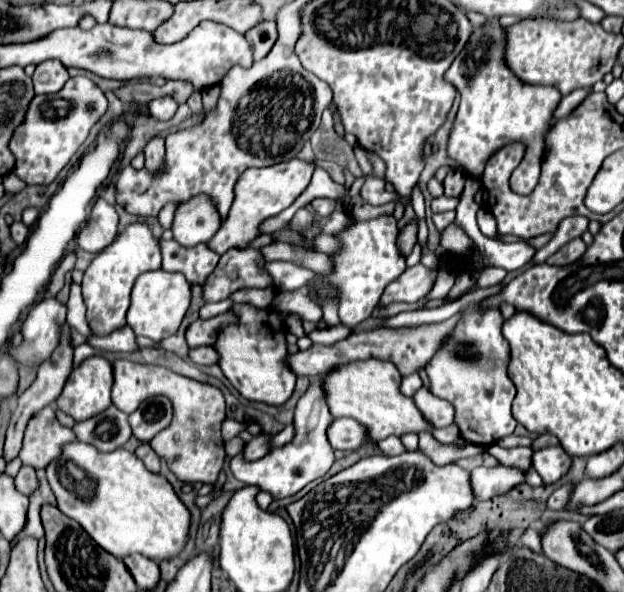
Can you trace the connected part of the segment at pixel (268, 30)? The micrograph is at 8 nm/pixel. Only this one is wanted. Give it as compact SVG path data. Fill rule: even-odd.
M262 20L260 24L256 24L256 28L250 28L246 32L246 40L252 46L254 52L254 60L262 60L268 50L274 46L276 42L276 22L274 20Z

